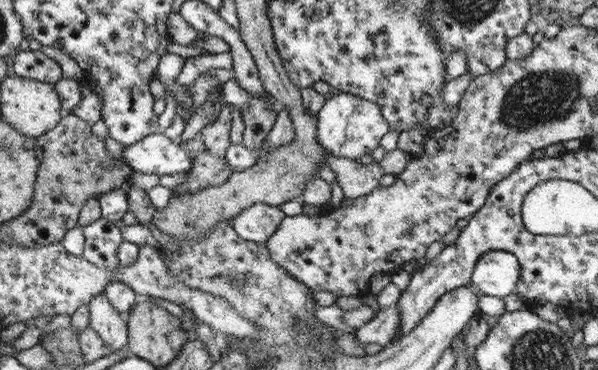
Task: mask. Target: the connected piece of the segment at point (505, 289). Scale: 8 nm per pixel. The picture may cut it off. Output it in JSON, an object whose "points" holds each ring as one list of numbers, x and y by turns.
{"points":[[490,251,476,261,473,273,470,274,470,282,483,295,501,299,515,292,519,274,515,256,509,252]]}

